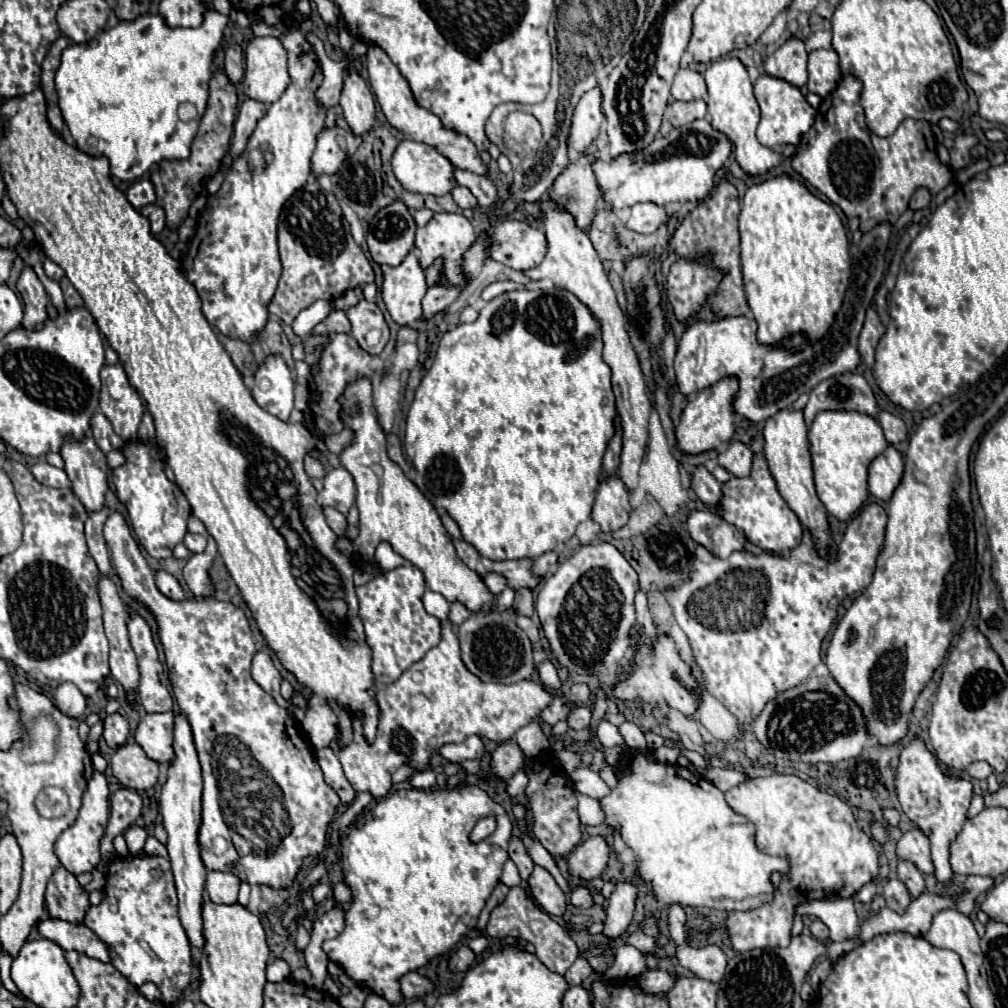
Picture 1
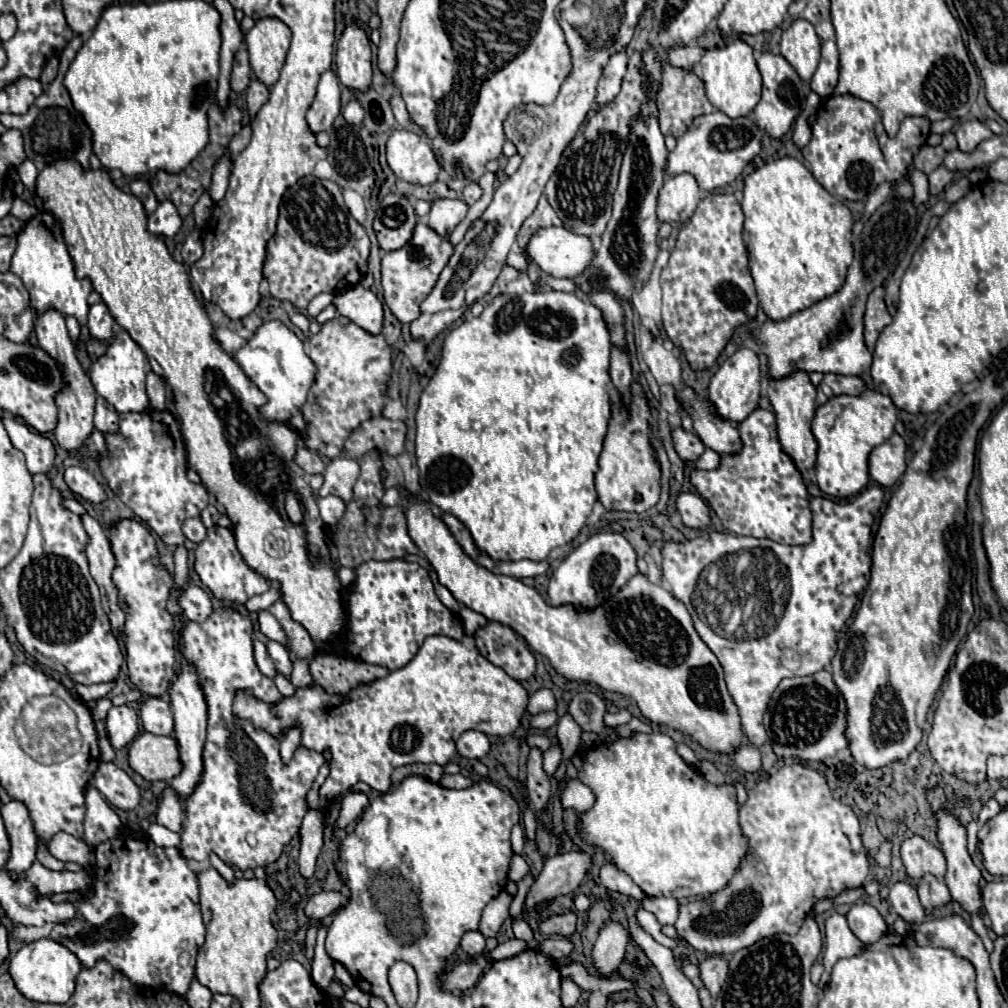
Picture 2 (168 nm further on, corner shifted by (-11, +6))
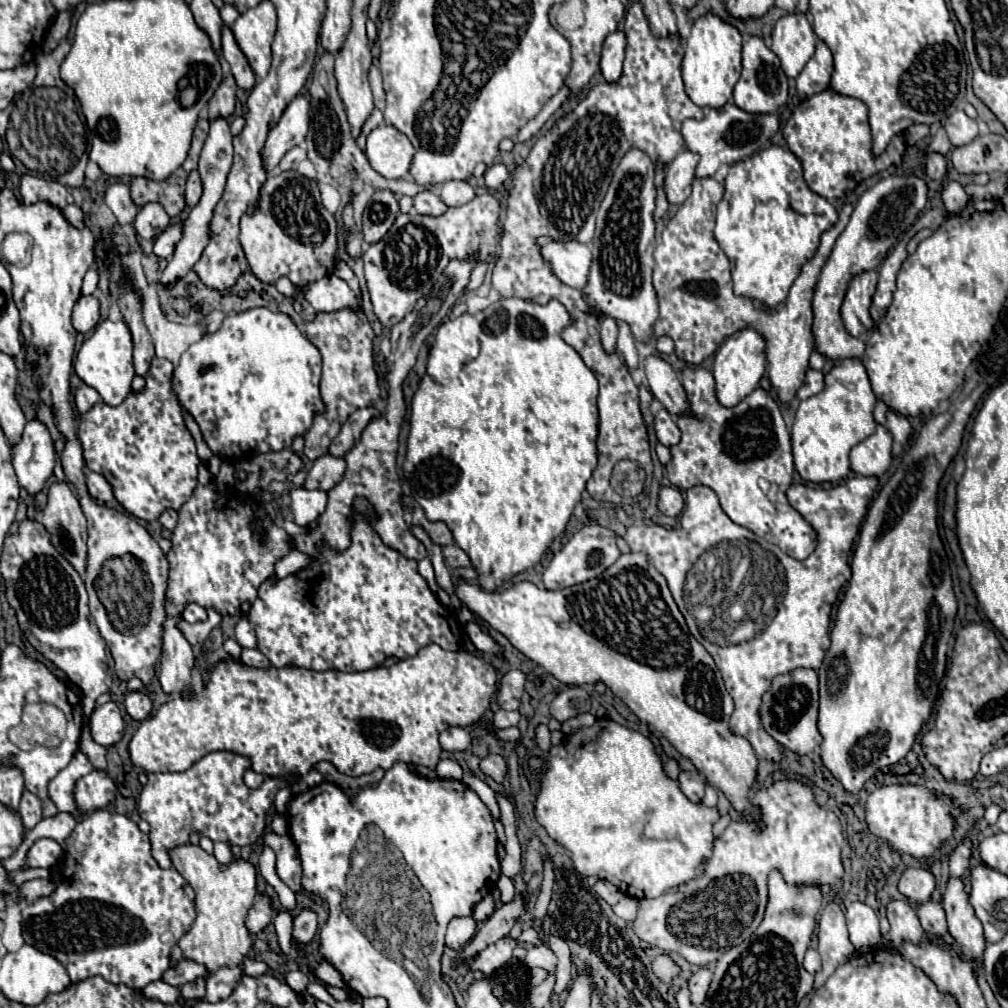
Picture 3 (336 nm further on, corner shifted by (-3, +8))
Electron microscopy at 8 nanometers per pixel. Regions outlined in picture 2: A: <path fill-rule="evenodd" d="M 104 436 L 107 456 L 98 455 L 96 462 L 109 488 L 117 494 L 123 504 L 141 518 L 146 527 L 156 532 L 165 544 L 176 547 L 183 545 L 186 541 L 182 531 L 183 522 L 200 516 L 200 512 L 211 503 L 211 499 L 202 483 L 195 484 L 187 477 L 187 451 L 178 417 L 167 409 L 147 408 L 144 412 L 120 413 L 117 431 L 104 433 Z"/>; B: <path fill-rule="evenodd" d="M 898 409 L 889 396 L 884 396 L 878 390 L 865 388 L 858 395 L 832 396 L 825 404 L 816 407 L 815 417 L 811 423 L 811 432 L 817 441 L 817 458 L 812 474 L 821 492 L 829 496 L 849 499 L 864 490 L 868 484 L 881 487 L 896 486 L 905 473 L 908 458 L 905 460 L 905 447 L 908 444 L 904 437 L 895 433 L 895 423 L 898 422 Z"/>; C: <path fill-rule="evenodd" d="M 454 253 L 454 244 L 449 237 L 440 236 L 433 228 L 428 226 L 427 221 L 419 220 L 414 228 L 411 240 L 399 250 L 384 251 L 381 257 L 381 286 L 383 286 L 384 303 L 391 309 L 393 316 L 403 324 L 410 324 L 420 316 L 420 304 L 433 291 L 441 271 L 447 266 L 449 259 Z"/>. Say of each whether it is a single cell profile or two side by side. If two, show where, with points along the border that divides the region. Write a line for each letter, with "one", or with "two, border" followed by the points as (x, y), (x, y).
A: one
B: two, border (894, 433), (876, 445), (867, 456), (867, 470), (871, 481)
C: one

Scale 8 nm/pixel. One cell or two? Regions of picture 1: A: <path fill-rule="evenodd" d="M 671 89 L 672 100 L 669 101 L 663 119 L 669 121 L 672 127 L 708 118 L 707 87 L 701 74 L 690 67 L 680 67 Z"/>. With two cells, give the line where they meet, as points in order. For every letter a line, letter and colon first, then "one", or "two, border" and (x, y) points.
A: two, border (705, 99), (697, 98), (694, 101), (686, 102), (672, 100)

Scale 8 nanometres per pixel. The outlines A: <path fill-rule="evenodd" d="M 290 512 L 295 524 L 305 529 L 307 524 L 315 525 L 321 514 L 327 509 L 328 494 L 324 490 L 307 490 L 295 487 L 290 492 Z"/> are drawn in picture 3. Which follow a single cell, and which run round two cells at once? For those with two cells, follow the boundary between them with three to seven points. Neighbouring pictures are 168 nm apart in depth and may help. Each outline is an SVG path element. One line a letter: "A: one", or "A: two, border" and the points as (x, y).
A: one

